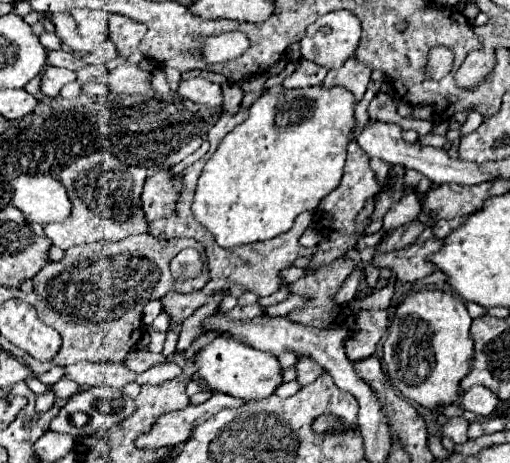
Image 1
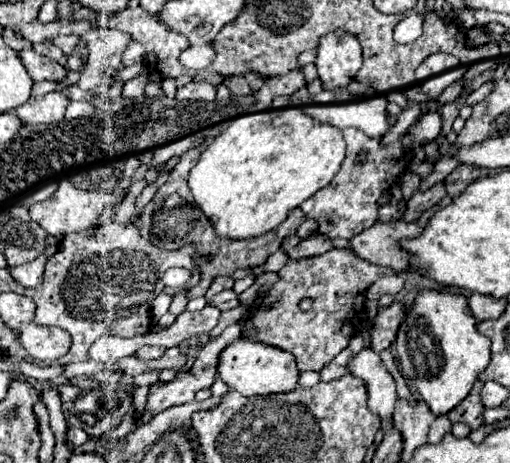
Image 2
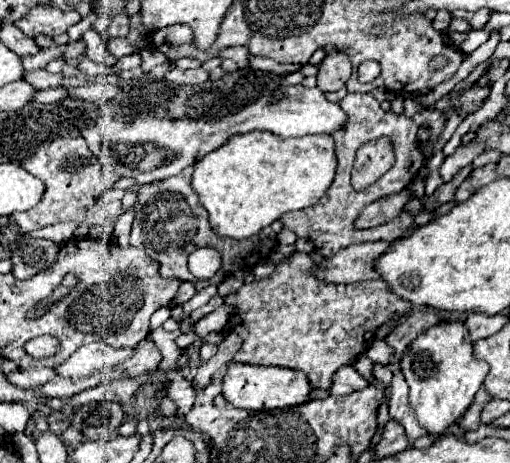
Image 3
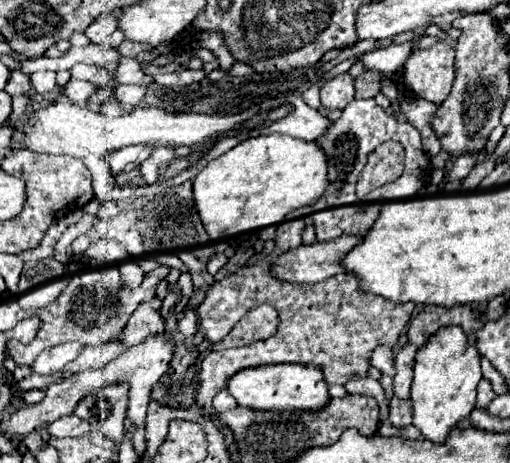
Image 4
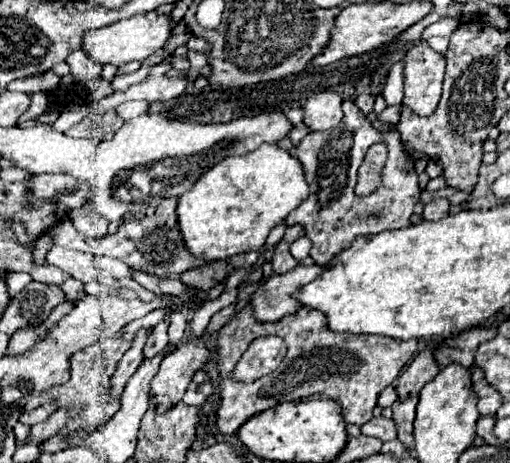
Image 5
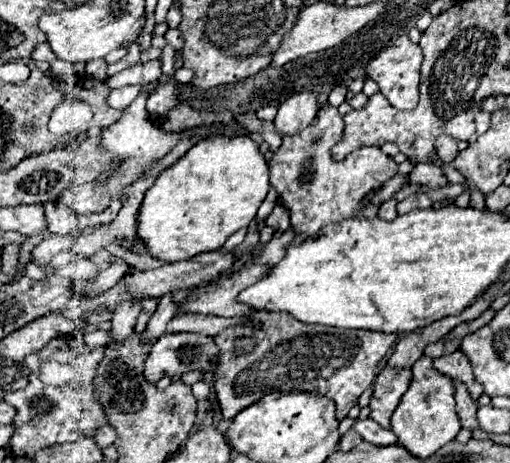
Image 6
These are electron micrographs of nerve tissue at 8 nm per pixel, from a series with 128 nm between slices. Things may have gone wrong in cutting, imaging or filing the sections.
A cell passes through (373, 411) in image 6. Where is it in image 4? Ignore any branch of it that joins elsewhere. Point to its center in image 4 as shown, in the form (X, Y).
(400, 412)

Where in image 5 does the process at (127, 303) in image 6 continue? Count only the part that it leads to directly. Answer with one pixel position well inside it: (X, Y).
(134, 357)

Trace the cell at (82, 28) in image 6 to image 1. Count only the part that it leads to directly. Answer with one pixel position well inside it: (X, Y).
(241, 0)

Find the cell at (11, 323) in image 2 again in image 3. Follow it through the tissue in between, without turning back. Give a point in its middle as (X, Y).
(44, 348)

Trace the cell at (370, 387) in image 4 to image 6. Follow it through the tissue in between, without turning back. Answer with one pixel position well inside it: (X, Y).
(368, 429)

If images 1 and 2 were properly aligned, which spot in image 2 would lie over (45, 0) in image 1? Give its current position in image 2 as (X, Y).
(46, 15)

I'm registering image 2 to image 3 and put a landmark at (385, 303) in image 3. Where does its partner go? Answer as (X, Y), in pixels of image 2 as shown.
(387, 290)

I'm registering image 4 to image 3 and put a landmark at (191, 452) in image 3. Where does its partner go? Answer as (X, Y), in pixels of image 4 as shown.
(189, 441)

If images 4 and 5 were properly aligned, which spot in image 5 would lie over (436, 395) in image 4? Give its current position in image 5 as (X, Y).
(436, 419)

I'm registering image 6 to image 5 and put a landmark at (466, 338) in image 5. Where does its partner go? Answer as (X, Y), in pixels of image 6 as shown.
(444, 330)

